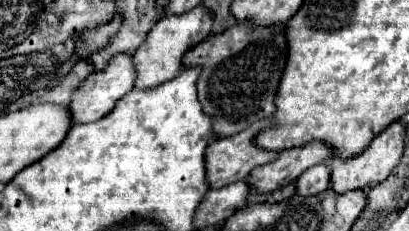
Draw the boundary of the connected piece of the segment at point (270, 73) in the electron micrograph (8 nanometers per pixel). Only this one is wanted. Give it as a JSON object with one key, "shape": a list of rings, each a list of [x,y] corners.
{"shape":[[[239,21],[237,25],[233,25],[231,29],[223,33],[209,35],[205,41],[201,41],[193,49],[189,49],[189,53],[185,53],[183,57],[185,67],[193,67],[193,65],[203,67],[199,83],[197,83],[199,103],[203,107],[203,113],[209,113],[213,117],[217,125],[217,137],[235,135],[243,131],[247,125],[261,121],[265,117],[271,117],[275,113],[275,95],[277,95],[277,87],[279,87],[281,75],[289,57],[289,43],[287,43],[285,33],[287,31],[283,23],[261,27],[251,21]]]}

